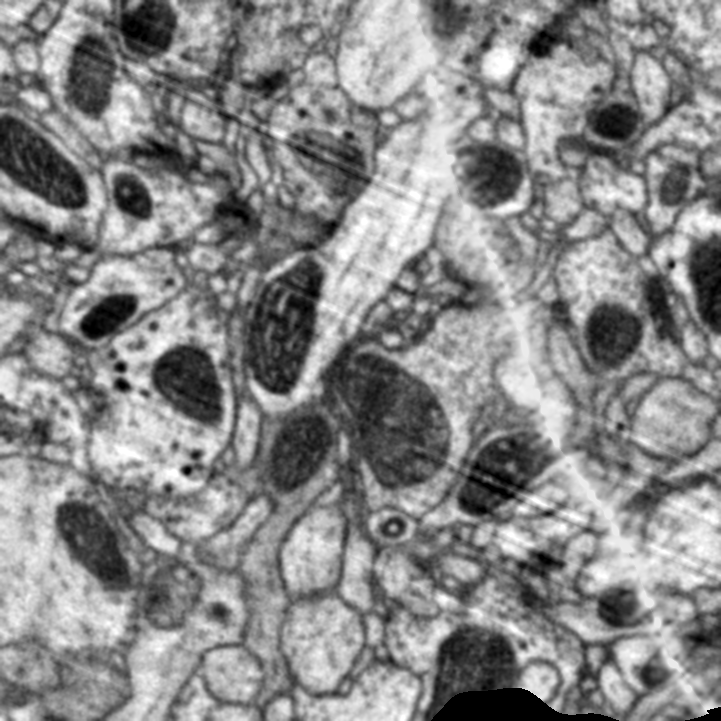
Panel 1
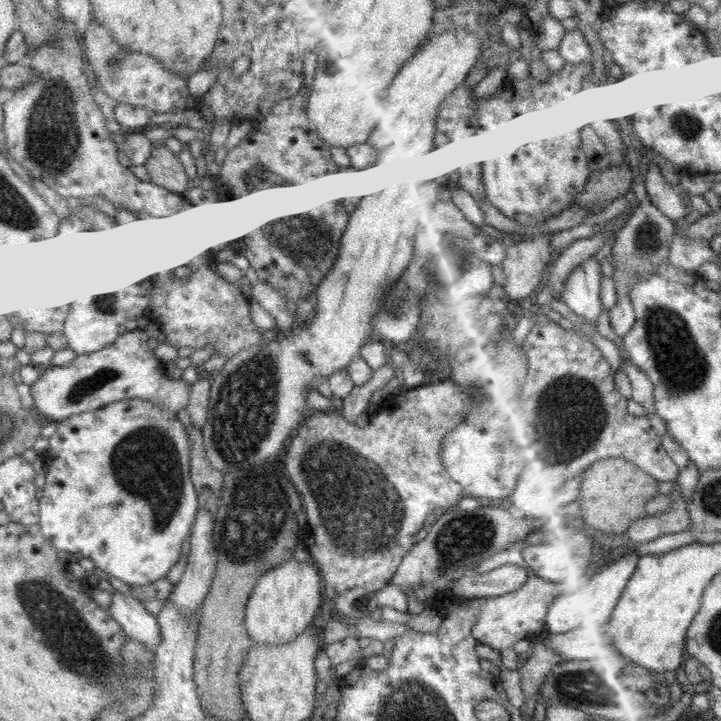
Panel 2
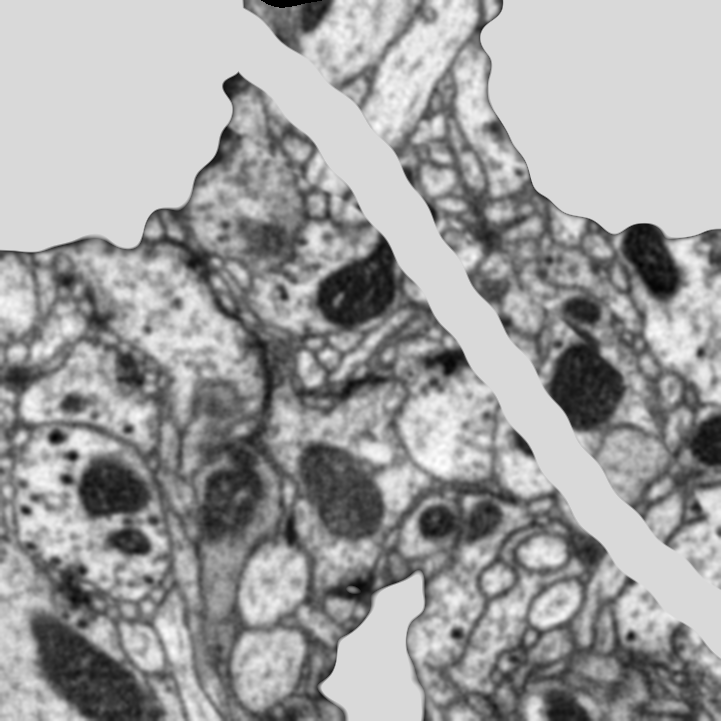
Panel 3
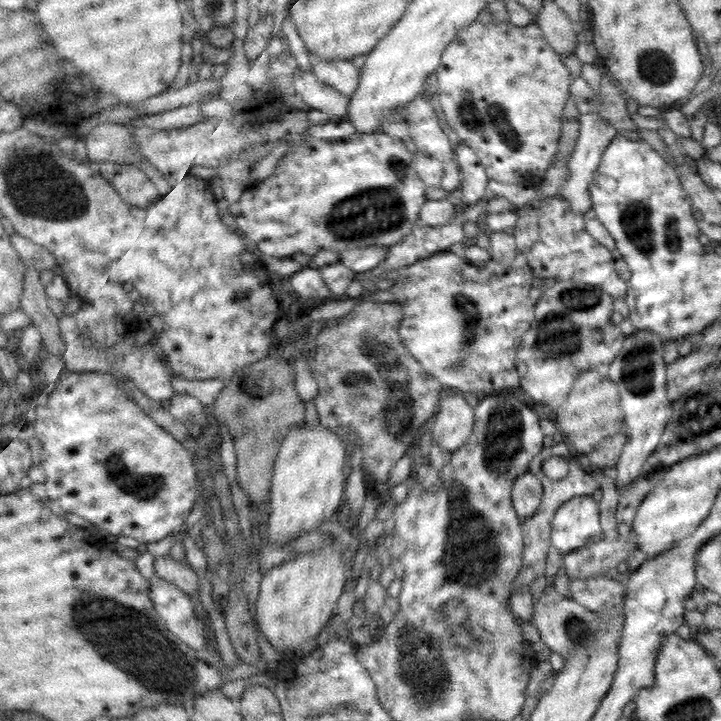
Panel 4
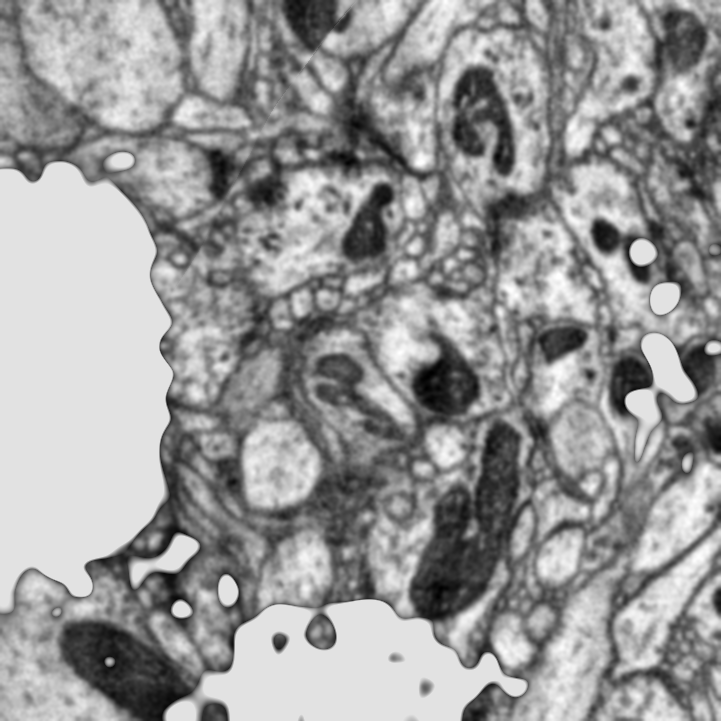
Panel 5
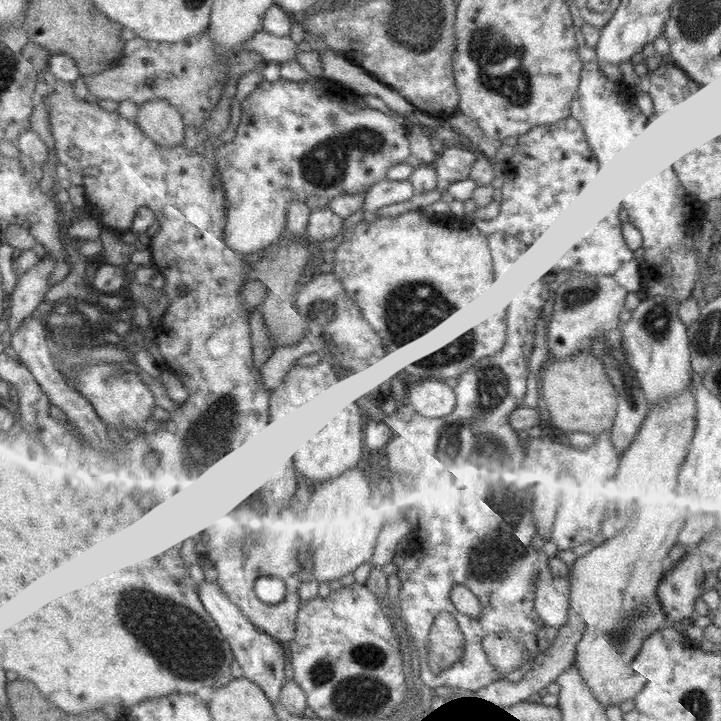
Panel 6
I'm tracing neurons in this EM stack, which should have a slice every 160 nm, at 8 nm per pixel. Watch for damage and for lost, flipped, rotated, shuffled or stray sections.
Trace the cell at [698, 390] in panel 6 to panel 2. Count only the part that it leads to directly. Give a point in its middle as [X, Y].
[649, 627]

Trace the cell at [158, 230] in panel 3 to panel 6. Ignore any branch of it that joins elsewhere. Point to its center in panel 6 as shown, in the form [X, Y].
[158, 120]

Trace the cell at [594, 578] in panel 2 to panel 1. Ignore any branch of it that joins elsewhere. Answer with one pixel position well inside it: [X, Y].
[602, 574]

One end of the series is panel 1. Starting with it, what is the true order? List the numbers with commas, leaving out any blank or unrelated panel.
1, 2, 3, 4, 5, 6

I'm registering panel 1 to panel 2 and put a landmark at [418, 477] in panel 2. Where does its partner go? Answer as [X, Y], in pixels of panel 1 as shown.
[457, 390]

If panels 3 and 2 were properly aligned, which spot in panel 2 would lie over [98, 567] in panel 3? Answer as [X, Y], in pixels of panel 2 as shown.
[115, 555]

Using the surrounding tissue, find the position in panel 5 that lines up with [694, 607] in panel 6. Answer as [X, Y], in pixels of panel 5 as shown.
[664, 646]

